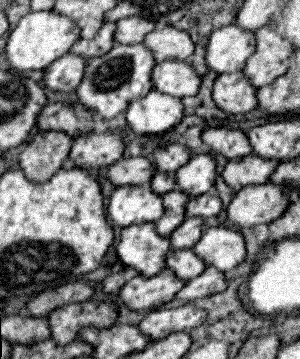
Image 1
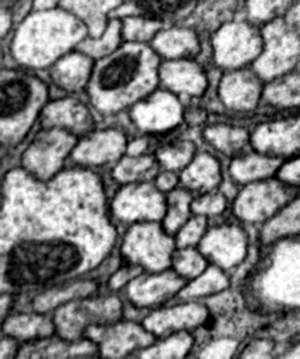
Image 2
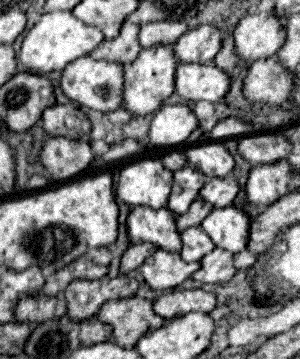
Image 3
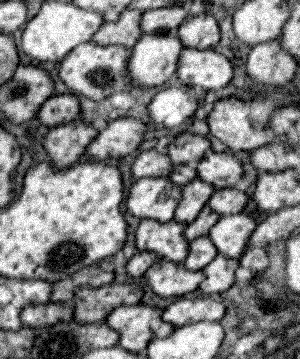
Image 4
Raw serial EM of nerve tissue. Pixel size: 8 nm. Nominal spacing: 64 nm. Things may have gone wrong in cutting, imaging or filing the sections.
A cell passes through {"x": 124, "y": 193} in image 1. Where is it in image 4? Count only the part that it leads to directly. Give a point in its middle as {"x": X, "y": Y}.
{"x": 156, "y": 199}

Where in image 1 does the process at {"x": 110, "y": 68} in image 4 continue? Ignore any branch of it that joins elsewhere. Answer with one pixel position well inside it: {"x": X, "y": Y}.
{"x": 65, "y": 73}

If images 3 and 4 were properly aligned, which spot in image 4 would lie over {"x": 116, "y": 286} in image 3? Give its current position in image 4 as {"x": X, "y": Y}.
{"x": 119, "y": 296}

